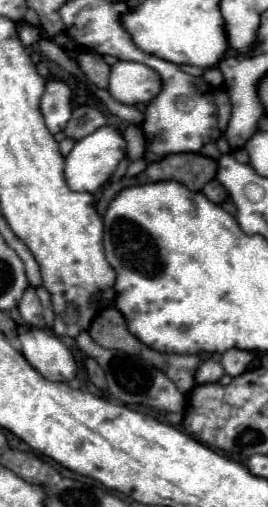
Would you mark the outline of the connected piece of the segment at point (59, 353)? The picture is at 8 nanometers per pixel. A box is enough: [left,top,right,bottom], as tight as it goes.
[18,329,76,383]

